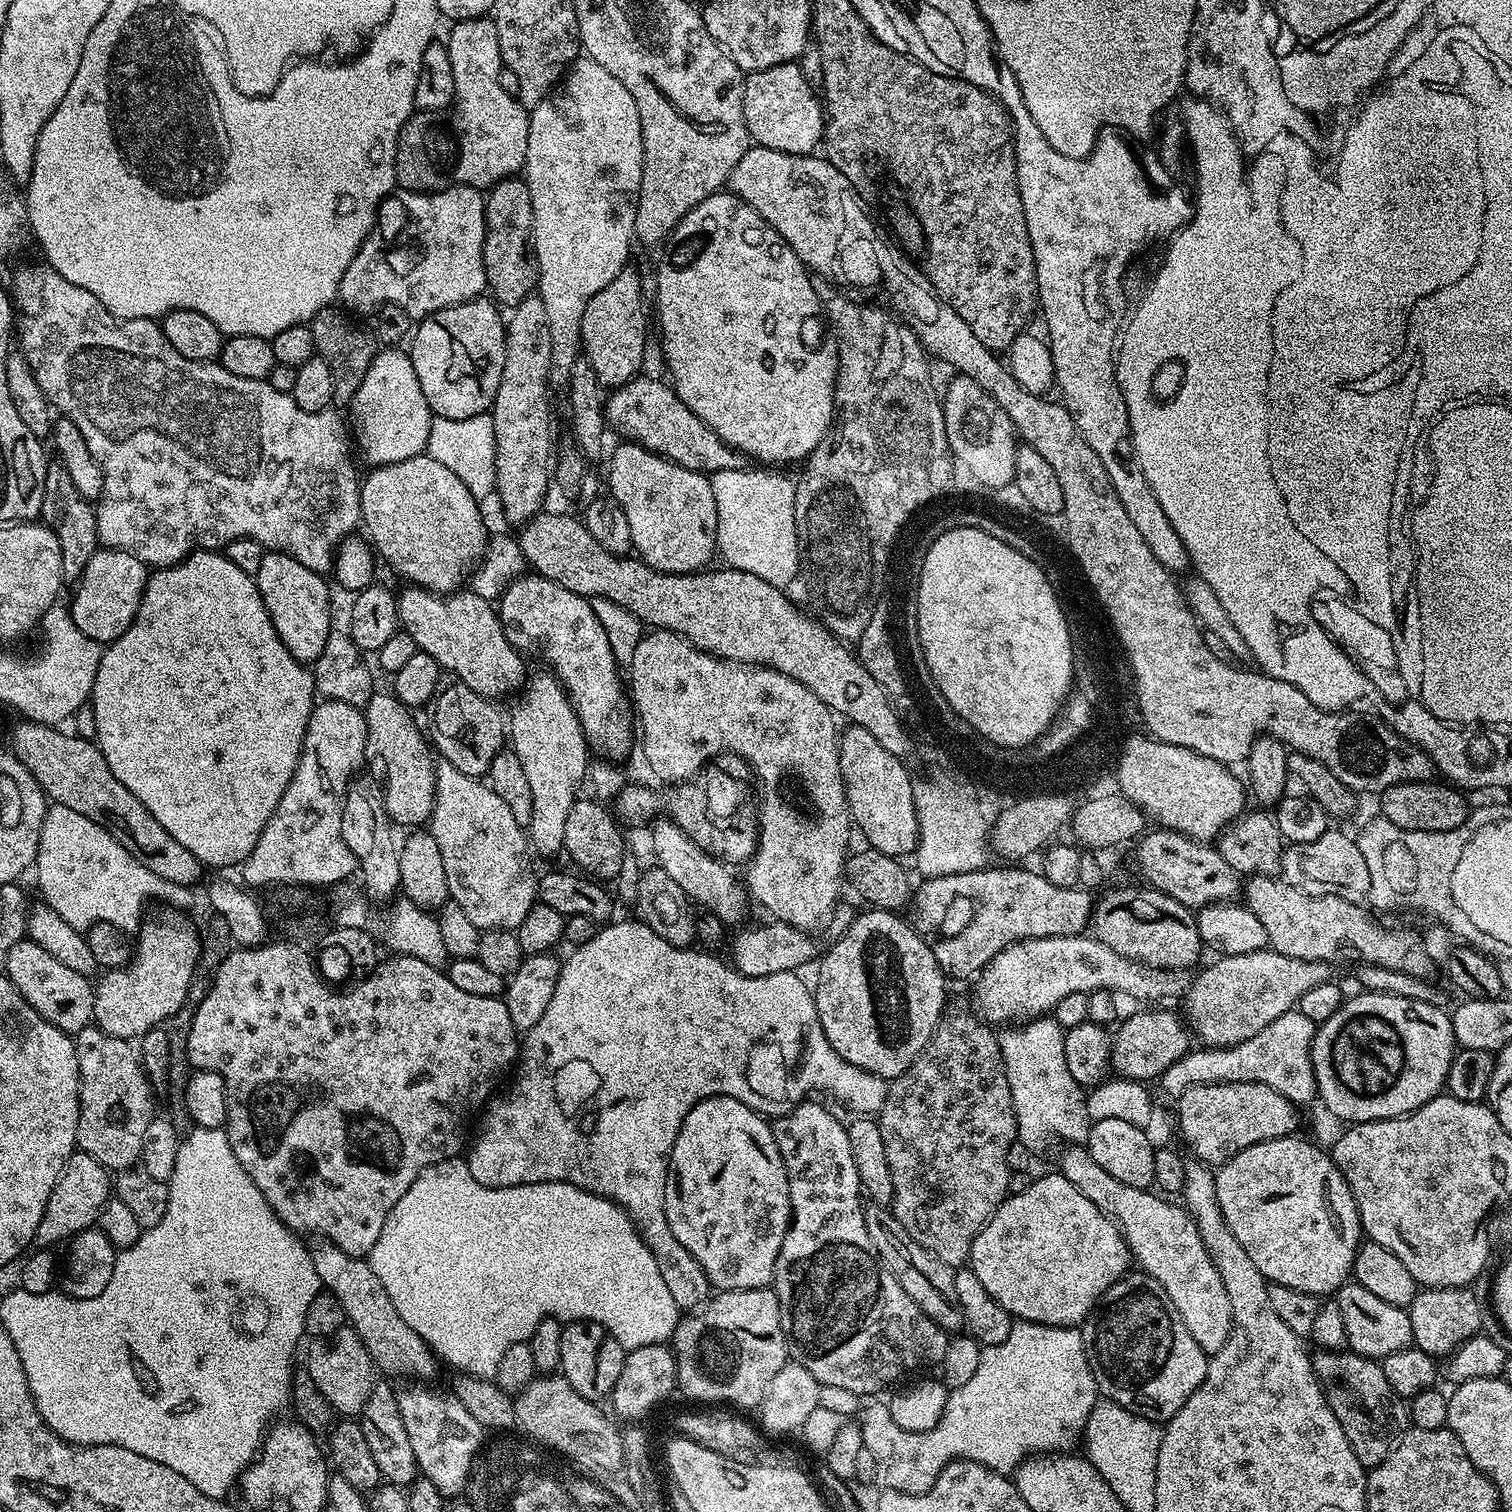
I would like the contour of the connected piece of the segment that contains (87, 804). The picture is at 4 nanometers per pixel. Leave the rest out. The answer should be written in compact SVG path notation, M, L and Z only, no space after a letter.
M24 718L21 721L12 728L11 751L40 783L49 801L70 806L70 810L90 818L90 822L98 822L102 830L109 832L123 848L130 850L135 860L142 862L145 872L163 880L165 885L188 888L199 882L200 875L206 872L205 865L194 858L182 842L166 834L162 822L158 822L158 818L154 818L118 778L114 778L114 770L106 766L106 758L91 739L71 731L60 732L64 730L50 724L38 724L35 720Z

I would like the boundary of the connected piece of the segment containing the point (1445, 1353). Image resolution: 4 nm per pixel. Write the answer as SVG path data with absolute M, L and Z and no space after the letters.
M1471 1287L1463 1288L1424 1288L1417 1291L1414 1302L1406 1311L1412 1327L1412 1344L1421 1348L1433 1358L1448 1358L1461 1348L1470 1337L1477 1335L1482 1328L1482 1316L1486 1313Z

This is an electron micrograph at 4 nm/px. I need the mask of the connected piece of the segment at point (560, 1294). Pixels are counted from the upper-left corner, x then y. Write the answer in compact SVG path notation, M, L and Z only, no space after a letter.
M453 1158L443 1164L433 1164L432 1167L425 1168L410 1186L410 1190L406 1190L406 1194L398 1198L398 1202L392 1207L382 1226L382 1234L378 1234L378 1242L370 1253L370 1263L374 1274L378 1274L382 1286L386 1286L386 1294L390 1294L406 1326L416 1331L443 1363L445 1360L446 1363L458 1368L456 1370L459 1373L470 1376L495 1377L506 1350L509 1350L514 1343L531 1340L538 1322L549 1318L555 1318L561 1322L593 1320L594 1323L601 1324L605 1333L616 1339L626 1350L651 1344L664 1344L682 1319L681 1309L677 1308L668 1284L662 1278L654 1254L644 1244L640 1233L636 1231L636 1225L619 1204L559 1180L548 1180L545 1184L487 1188L472 1177L467 1163L460 1158Z

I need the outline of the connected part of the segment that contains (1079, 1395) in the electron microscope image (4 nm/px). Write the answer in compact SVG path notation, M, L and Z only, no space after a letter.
M1029 1320L1013 1323L1012 1329L1010 1330L1010 1338L1006 1338L1006 1342L998 1342L998 1346L990 1346L981 1351L978 1371L974 1374L974 1378L970 1378L970 1382L966 1382L966 1386L953 1388L949 1391L948 1401L944 1404L944 1413L940 1416L940 1421L933 1428L925 1432L904 1430L902 1426L898 1426L898 1422L894 1422L892 1409L887 1403L874 1405L868 1413L866 1413L867 1411L863 1413L863 1416L865 1416L864 1422L862 1421L862 1431L865 1441L870 1442L870 1447L874 1452L874 1458L877 1459L877 1466L892 1464L892 1472L896 1472L896 1484L900 1484L900 1492L917 1496L923 1492L929 1492L934 1486L936 1479L940 1477L940 1471L954 1460L973 1460L979 1464L986 1465L987 1468L995 1472L1012 1474L1029 1458L1035 1457L1032 1456L1035 1452L1044 1452L1040 1454L1067 1453L1071 1449L1068 1447L1075 1440L1077 1443L1083 1437L1086 1422L1090 1418L1094 1406L1098 1403L1098 1389L1096 1387L1096 1379L1092 1373L1092 1362L1088 1359L1086 1340L1083 1335L1080 1337L1080 1331L1081 1329L1076 1326L1059 1328L1058 1326L1050 1326L1049 1324L1035 1324Z

